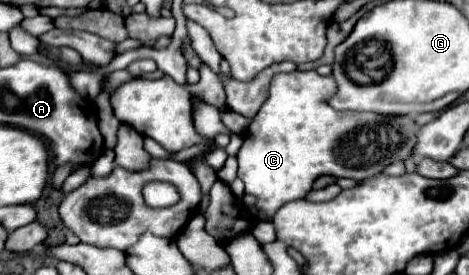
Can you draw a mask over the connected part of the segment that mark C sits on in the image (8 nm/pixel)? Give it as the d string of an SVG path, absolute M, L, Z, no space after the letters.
M310 70L310 72L288 72L288 74L276 74L272 84L270 84L270 96L268 100L264 102L264 106L260 108L260 112L254 116L248 132L244 134L244 142L242 142L242 148L238 152L238 178L246 184L246 194L254 194L258 198L256 202L256 208L258 210L264 210L268 214L268 218L274 216L274 212L278 210L278 206L284 206L286 202L292 202L292 200L300 200L304 198L310 190L312 190L312 182L318 178L318 176L338 176L338 178L354 178L354 180L366 180L366 178L372 178L376 174L380 174L388 164L392 162L398 162L398 160L408 160L412 158L414 154L414 146L416 146L416 132L420 130L420 126L414 122L414 116L384 116L384 114L370 114L370 112L336 112L328 100L336 94L336 82L332 76L320 76L318 72Z

